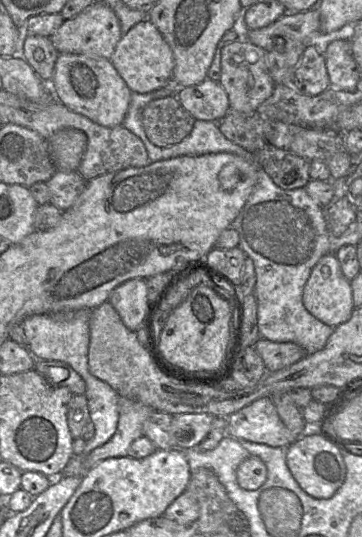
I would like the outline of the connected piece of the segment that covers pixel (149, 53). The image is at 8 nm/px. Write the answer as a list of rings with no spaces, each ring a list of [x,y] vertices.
[[[148,18],[135,24],[121,37],[109,60],[132,92],[145,94],[173,84],[173,52]]]

